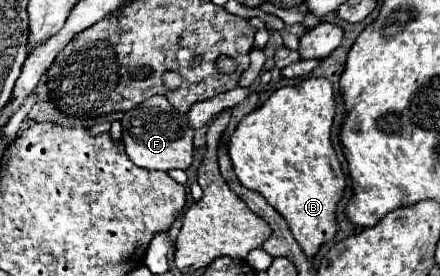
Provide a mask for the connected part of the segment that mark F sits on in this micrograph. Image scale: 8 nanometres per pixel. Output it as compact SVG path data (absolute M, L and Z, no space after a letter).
M152 96L142 104L128 110L122 118L122 144L126 146L128 158L148 170L186 170L192 164L194 156L194 128L188 124L188 116L180 114L170 106L164 96Z

